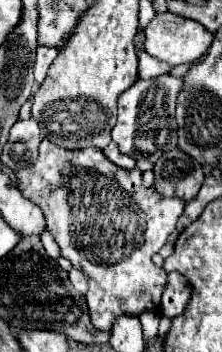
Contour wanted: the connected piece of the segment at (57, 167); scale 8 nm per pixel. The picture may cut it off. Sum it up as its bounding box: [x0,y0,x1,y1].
[16,139,184,331]

